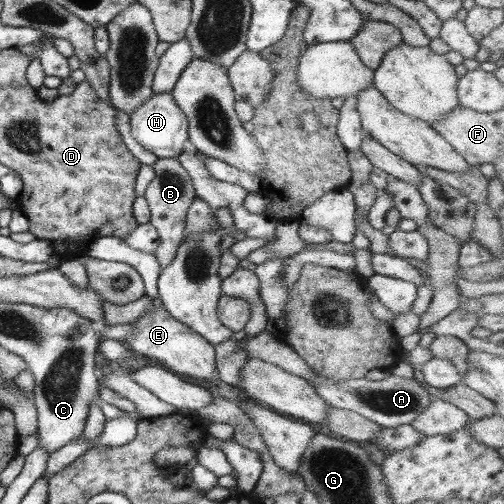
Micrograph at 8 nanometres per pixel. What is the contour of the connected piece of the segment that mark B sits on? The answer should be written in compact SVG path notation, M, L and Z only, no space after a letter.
M157 157L153 167L155 177L146 188L144 197L151 212L149 222L156 227L159 236L159 247L154 255L160 268L164 269L174 260L177 248L185 238L187 212L196 198L196 192L188 171L175 157Z

